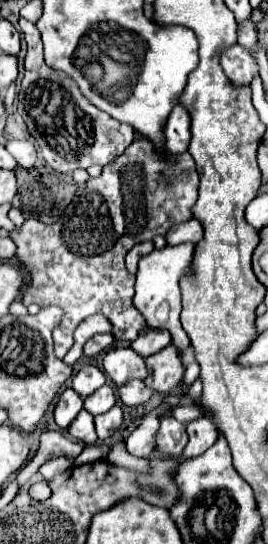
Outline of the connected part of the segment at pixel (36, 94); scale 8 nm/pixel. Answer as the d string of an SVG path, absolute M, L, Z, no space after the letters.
M19 19L19 25L25 33L29 51L25 57L25 77L21 81L17 111L23 117L33 139L39 143L43 159L59 173L71 173L75 169L87 169L91 165L103 167L111 163L131 145L131 141L135 139L135 129L99 111L95 105L83 99L77 83L69 75L63 75L61 71L45 65L39 29L27 19Z

